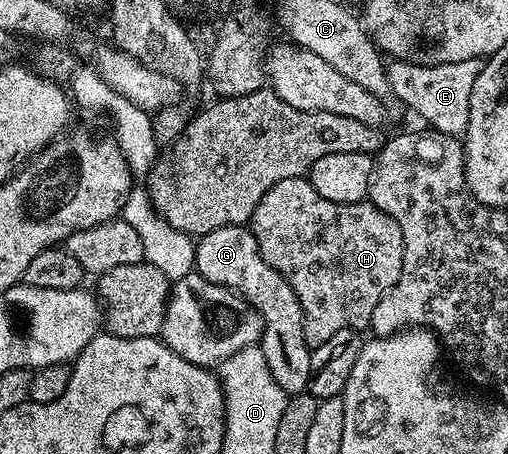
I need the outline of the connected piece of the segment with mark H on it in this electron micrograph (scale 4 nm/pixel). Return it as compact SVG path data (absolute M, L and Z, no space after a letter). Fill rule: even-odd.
M301 176L285 178L265 190L261 202L257 202L257 210L253 210L249 227L253 238L257 238L261 258L265 258L265 262L269 262L269 266L273 266L273 270L293 286L293 294L297 294L303 315L305 342L312 349L329 342L329 338L333 338L333 334L341 334L341 330L366 329L377 302L381 302L401 274L401 226L397 226L392 216L367 200L352 204L329 202L329 198L321 198L321 194L313 190L310 179Z

